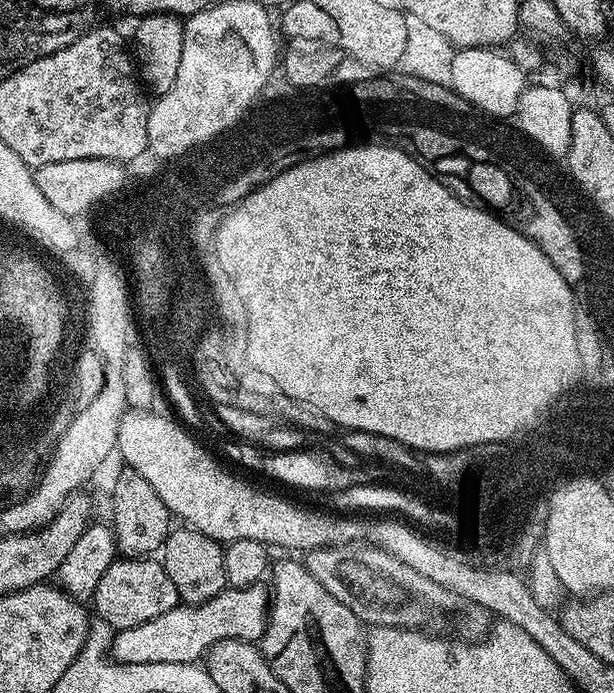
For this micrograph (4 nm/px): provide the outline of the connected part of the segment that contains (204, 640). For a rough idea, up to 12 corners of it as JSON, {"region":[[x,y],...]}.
{"region":[[263,583],[226,587],[121,628],[118,664],[194,664],[223,640],[259,641]]}

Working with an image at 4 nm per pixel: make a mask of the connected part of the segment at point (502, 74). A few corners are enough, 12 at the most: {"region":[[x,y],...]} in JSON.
{"region":[[461,48],[451,87],[495,118],[515,117],[525,69],[490,48]]}

